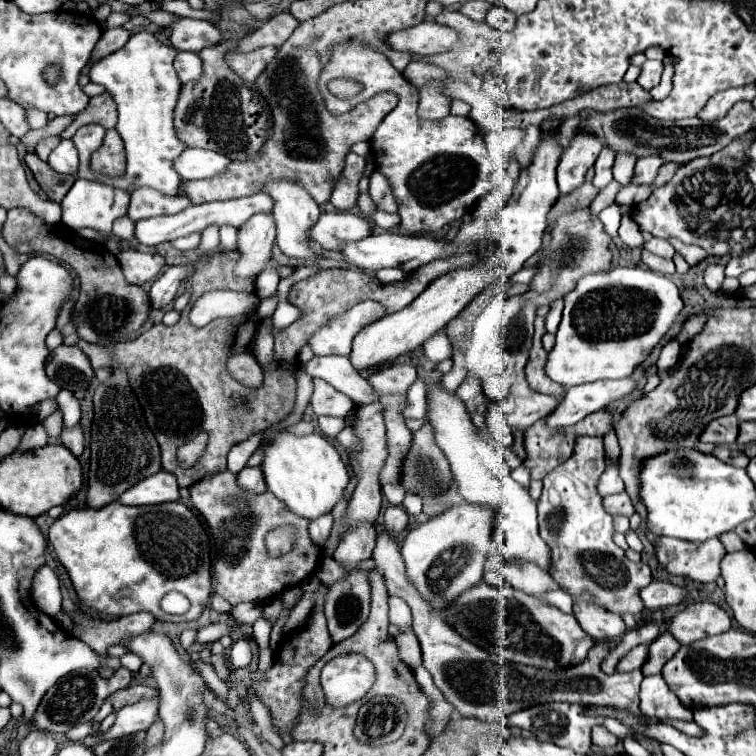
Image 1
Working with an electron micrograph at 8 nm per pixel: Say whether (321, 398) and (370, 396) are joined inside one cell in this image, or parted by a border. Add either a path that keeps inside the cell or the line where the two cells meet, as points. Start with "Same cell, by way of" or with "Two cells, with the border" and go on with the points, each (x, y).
Two cells, with the border (313, 378), (323, 379), (326, 383), (332, 385), (334, 389), (349, 397), (355, 405)

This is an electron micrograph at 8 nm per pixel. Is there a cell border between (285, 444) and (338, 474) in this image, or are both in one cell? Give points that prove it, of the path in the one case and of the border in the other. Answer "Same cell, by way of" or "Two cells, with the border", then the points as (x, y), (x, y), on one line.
Same cell, by way of (308, 467)

